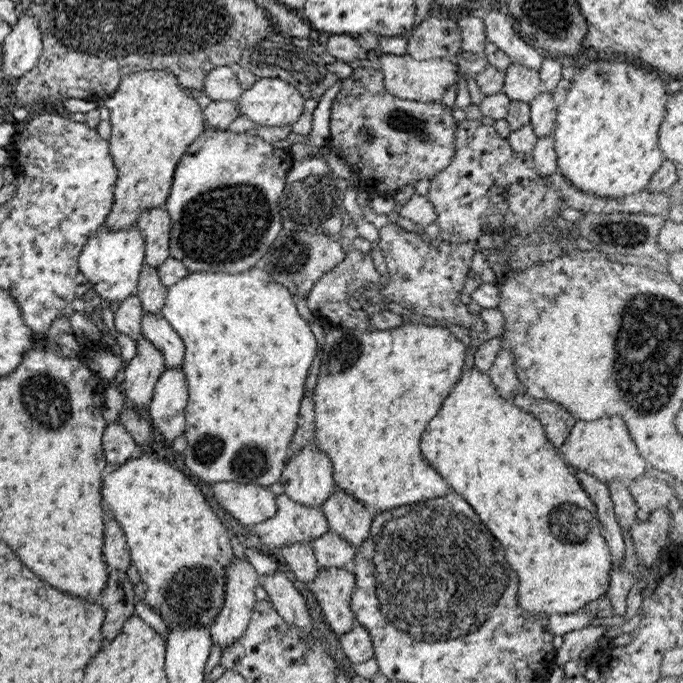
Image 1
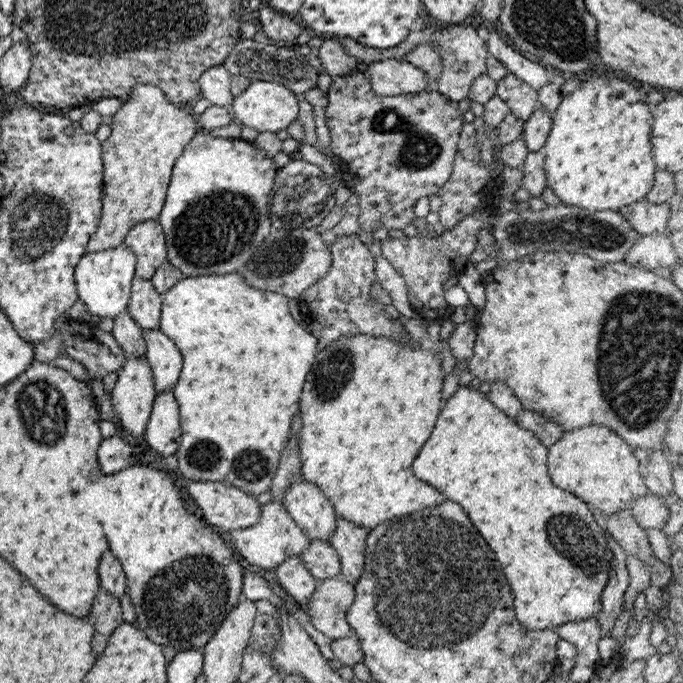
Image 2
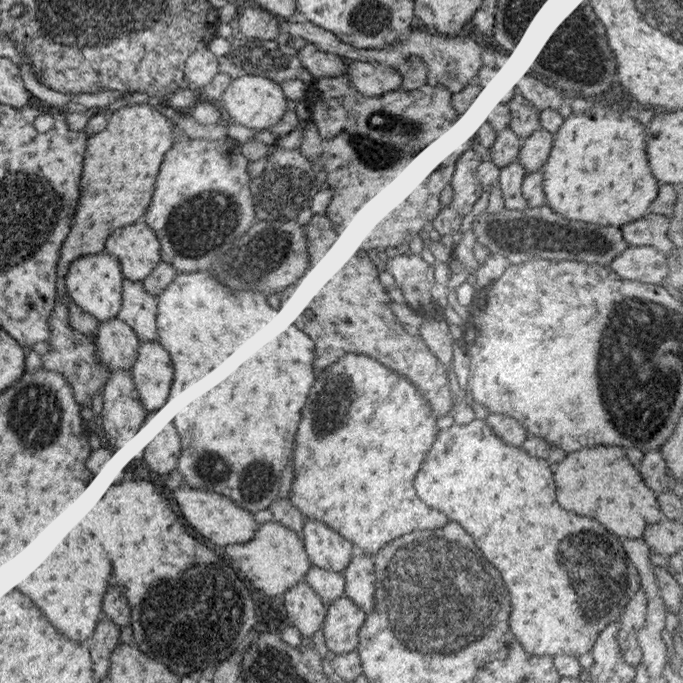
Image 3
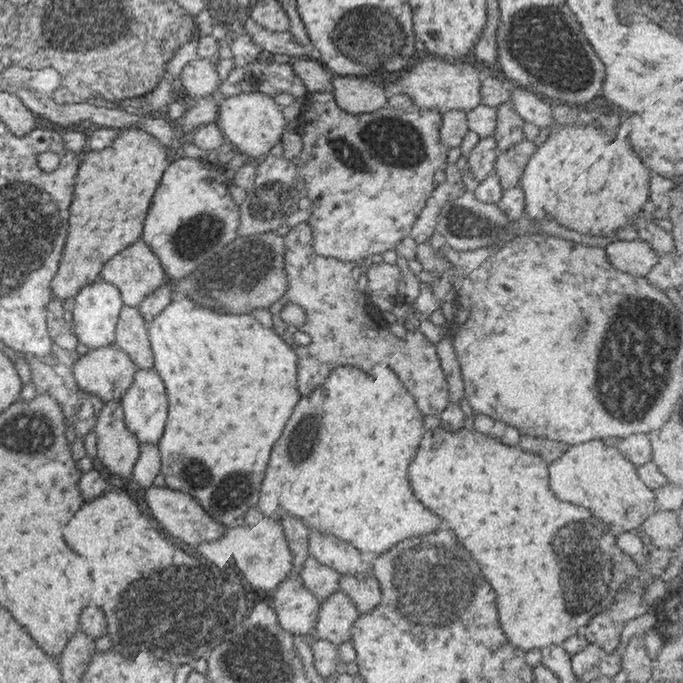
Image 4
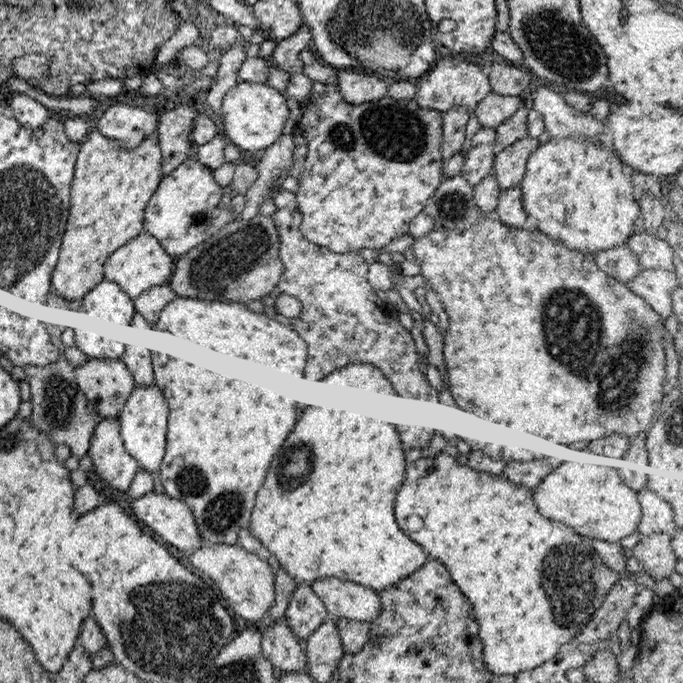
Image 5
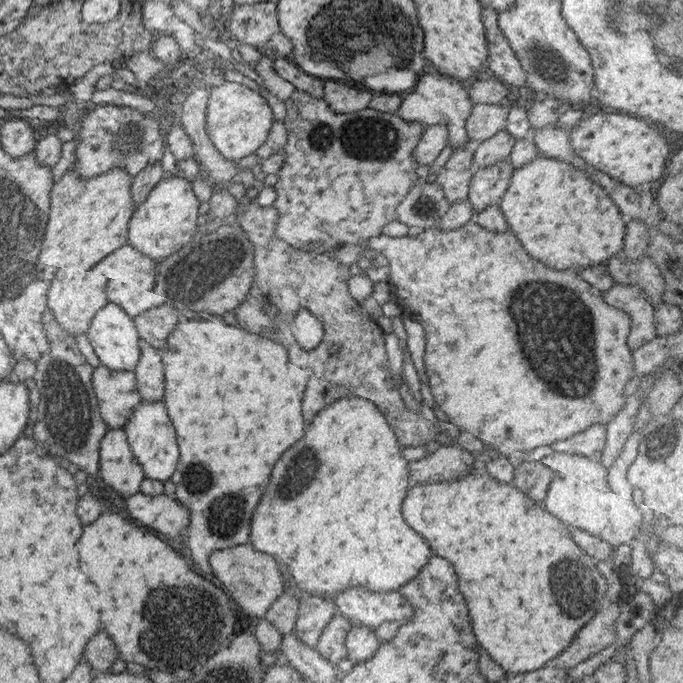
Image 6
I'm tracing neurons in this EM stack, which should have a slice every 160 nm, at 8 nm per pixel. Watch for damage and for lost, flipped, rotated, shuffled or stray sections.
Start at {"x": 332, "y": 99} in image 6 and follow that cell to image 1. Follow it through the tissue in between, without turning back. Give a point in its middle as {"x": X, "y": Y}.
{"x": 425, "y": 81}

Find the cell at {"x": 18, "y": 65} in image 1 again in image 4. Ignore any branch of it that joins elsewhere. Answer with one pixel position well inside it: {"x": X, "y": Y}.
{"x": 18, "y": 118}

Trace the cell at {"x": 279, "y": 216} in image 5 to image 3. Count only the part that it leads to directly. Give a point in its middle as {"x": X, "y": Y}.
{"x": 352, "y": 313}

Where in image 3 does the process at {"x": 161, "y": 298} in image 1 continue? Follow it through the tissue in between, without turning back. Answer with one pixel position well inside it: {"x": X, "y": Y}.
{"x": 138, "y": 309}

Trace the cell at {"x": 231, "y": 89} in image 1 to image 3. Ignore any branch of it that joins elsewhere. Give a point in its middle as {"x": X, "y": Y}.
{"x": 201, "y": 66}

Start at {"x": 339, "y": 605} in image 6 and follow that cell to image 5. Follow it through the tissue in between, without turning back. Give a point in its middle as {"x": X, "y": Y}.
{"x": 345, "y": 600}

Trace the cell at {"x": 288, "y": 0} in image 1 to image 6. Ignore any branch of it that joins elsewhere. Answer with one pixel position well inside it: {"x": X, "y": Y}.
{"x": 257, "y": 25}

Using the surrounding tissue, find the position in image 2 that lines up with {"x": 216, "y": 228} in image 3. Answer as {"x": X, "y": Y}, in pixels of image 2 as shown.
{"x": 222, "y": 234}

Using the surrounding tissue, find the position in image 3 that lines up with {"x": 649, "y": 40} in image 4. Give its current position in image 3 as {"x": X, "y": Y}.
{"x": 665, "y": 43}

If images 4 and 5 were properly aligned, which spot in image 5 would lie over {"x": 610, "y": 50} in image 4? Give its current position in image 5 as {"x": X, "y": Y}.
{"x": 619, "y": 32}

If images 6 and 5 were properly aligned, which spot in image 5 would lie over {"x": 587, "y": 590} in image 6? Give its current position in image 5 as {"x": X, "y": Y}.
{"x": 575, "y": 594}

